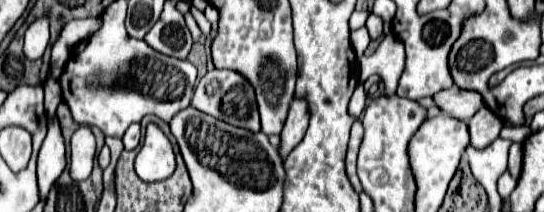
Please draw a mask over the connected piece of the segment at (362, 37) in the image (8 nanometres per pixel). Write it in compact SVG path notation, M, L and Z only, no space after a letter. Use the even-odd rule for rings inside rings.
M366 28L352 32L352 46L354 46L354 52L358 56L364 54L364 50L368 48L368 44L370 44L370 36L368 36L368 30Z

